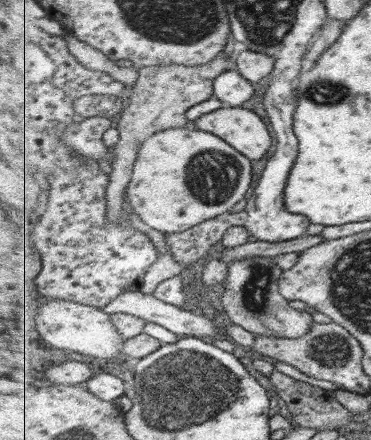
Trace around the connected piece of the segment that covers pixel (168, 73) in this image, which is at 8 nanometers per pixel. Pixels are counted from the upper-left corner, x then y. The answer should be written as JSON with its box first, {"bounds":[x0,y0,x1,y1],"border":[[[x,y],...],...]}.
{"bounds":[108,52,238,222],"border":[[[222,52],[217,59],[201,66],[168,65],[138,69],[139,76],[132,85],[130,104],[123,110],[117,124],[121,141],[112,148],[110,159],[112,170],[108,187],[108,215],[111,222],[127,221],[128,199],[125,195],[133,179],[133,170],[143,143],[163,130],[184,128],[188,124],[188,110],[213,98],[214,80],[224,72],[237,68],[238,65]]]}

